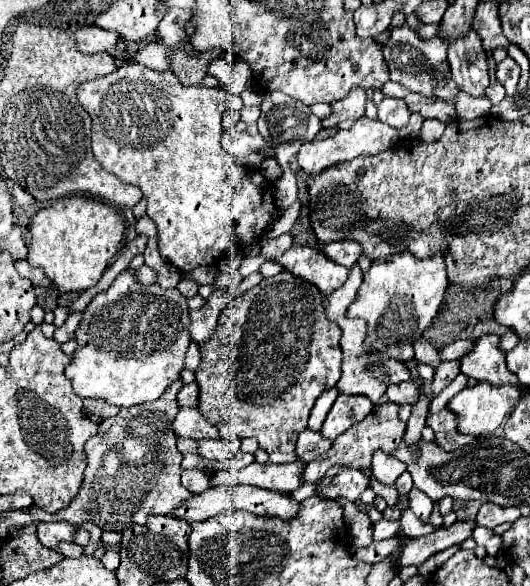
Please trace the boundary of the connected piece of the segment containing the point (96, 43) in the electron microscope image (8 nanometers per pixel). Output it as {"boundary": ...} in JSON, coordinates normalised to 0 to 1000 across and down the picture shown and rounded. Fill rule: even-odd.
{"boundary":[[[162,44],[162,48],[147,48],[140,55],[140,68],[143,68],[143,82],[151,89],[181,92],[181,89],[196,89],[196,85],[215,82],[223,72],[223,58],[181,48],[181,44]]]}

